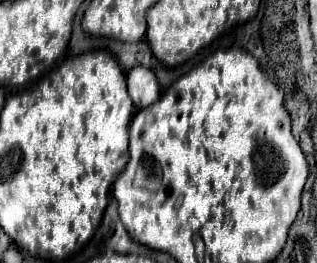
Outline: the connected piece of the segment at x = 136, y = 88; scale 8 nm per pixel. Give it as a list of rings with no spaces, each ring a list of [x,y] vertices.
[[[134,67],[128,71],[128,93],[138,109],[148,107],[160,99],[160,87],[156,75],[148,67]]]

